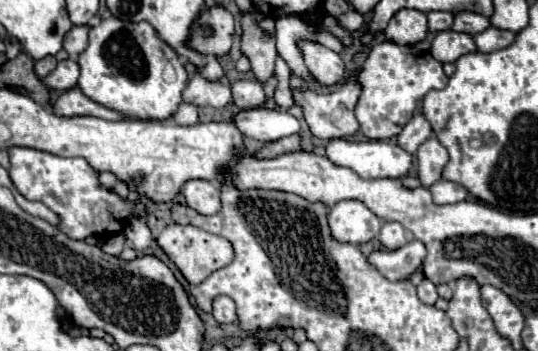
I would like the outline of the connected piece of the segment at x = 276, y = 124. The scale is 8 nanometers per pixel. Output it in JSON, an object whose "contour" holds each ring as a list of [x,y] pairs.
{"contour":[[[266,107],[238,111],[230,119],[244,137],[272,143],[300,131],[300,123],[286,111],[270,111]]]}

